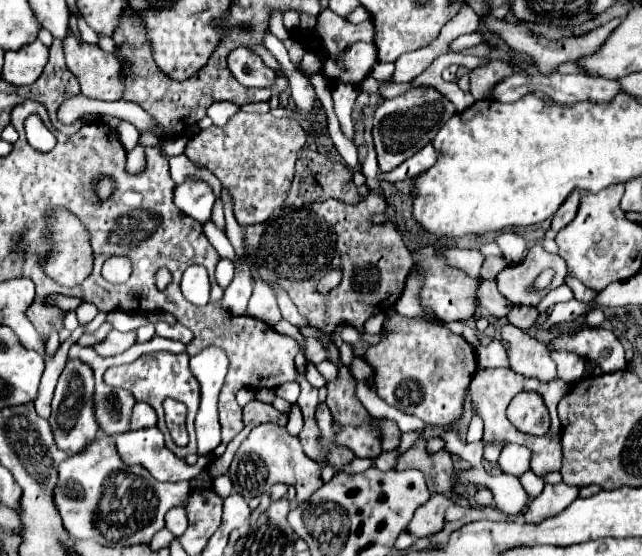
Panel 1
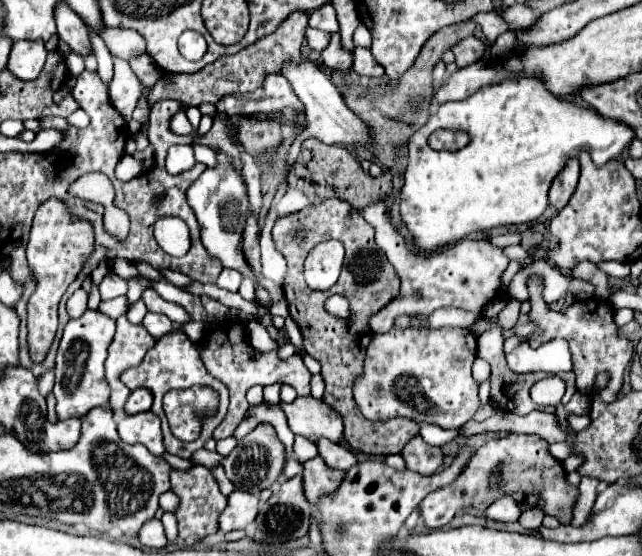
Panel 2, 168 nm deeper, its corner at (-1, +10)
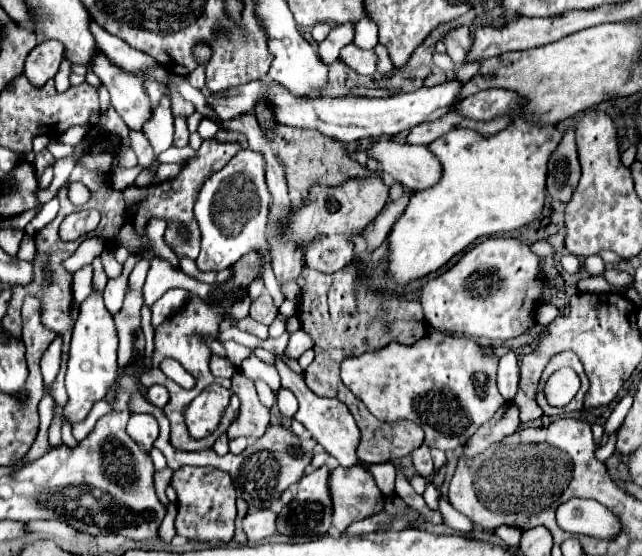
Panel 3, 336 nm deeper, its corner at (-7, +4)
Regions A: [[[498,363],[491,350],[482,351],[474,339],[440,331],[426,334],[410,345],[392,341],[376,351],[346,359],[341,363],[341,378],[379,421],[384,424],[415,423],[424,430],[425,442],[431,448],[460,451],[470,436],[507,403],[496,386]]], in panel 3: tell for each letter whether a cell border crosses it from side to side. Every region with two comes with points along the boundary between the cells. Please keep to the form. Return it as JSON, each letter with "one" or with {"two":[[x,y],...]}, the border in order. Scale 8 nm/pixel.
{"A":"one"}

